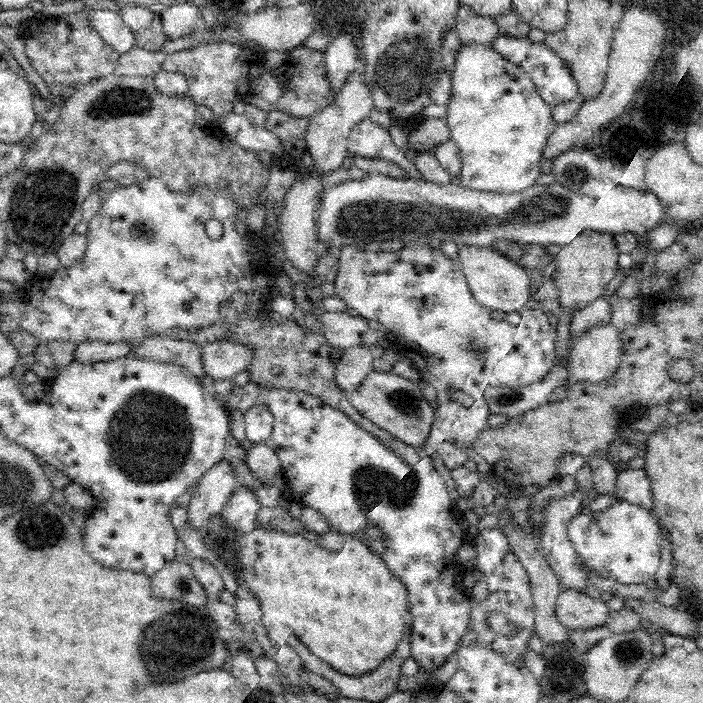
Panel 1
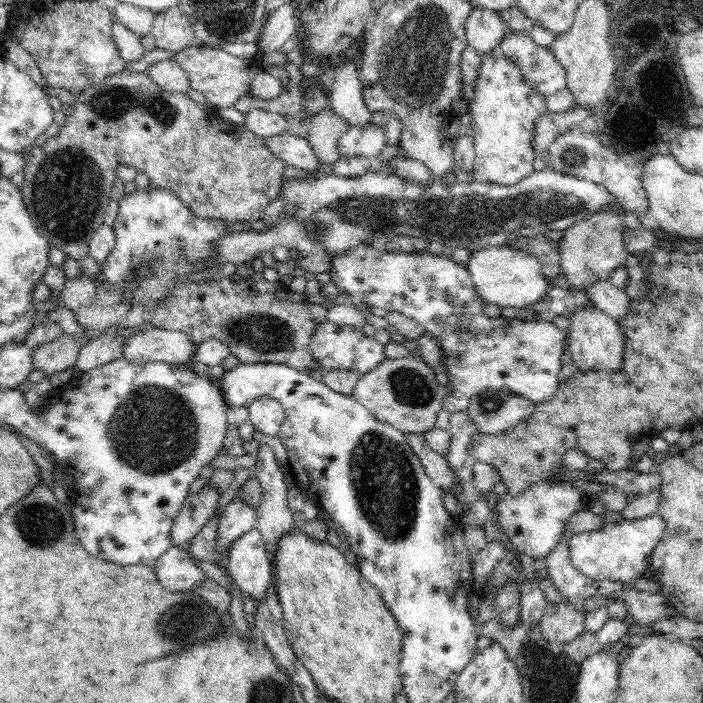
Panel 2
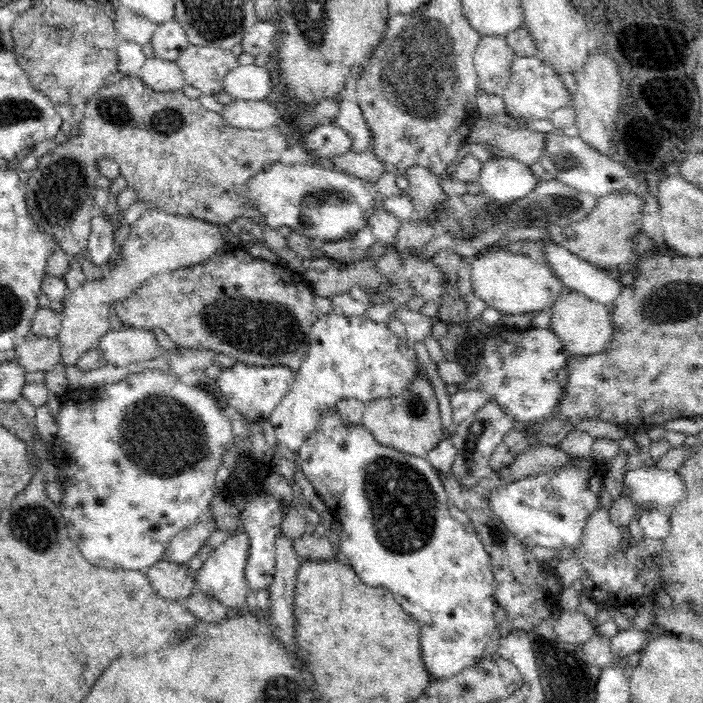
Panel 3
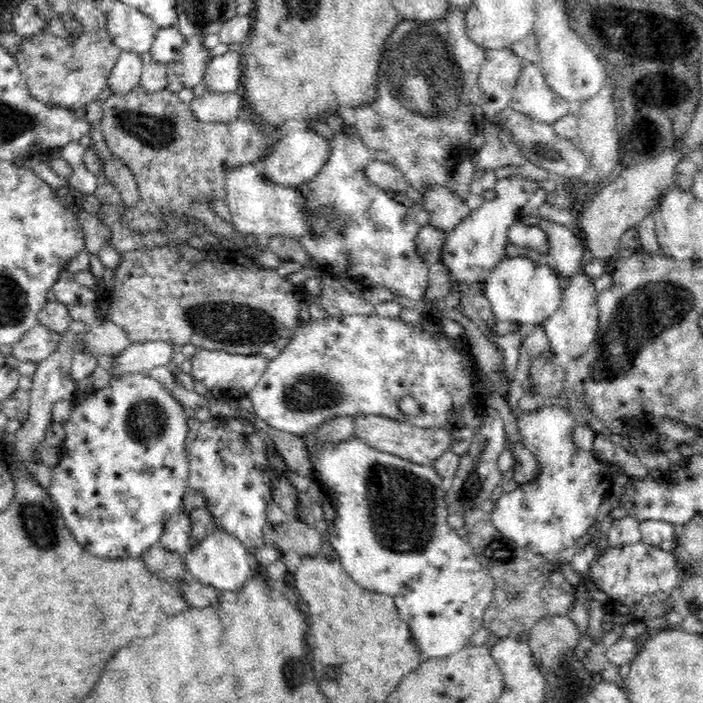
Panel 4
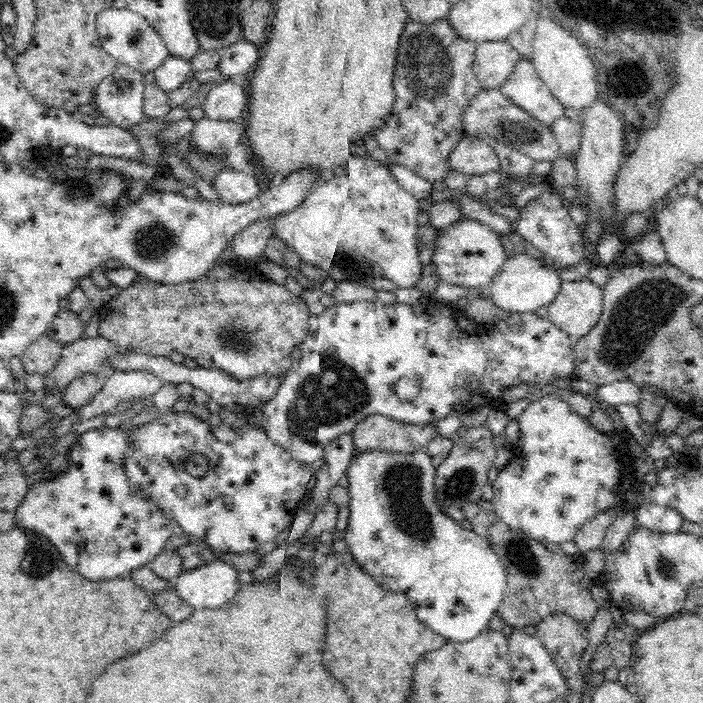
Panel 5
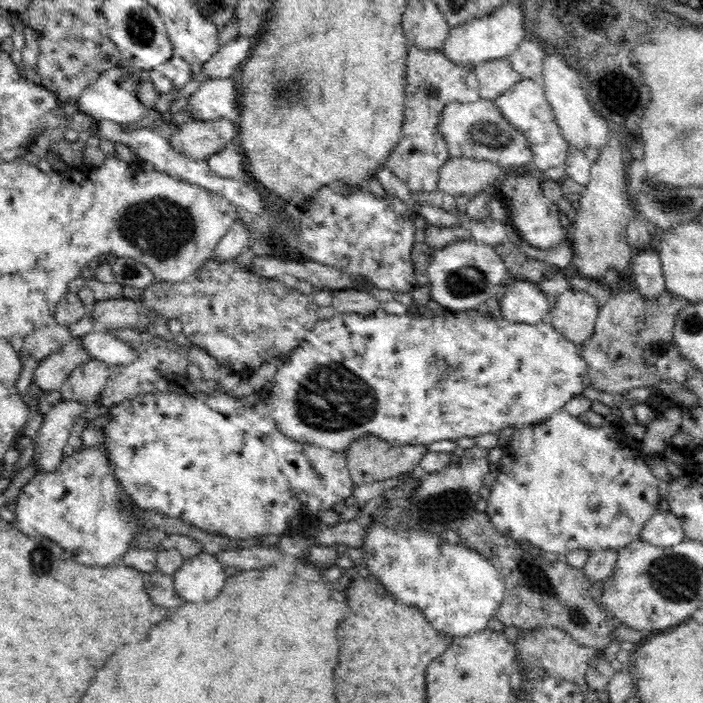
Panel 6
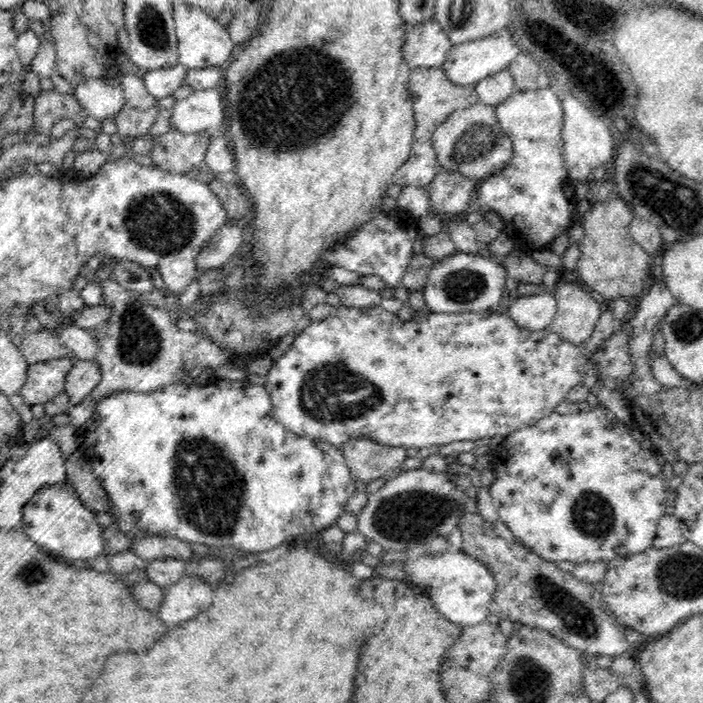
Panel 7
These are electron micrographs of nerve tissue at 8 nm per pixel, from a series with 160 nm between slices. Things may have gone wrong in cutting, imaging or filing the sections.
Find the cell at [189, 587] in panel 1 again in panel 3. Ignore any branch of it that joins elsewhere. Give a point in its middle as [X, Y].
[176, 583]

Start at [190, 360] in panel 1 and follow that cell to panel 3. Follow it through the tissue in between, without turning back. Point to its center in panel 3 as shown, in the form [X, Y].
[129, 346]

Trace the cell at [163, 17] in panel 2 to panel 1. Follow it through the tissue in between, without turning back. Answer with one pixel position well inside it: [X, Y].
[180, 21]

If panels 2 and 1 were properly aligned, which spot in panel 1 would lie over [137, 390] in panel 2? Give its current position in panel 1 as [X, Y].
[132, 397]

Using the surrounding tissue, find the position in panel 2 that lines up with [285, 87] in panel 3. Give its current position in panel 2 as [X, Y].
[290, 93]

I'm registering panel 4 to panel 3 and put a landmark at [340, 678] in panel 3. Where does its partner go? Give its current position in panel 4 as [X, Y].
[334, 671]

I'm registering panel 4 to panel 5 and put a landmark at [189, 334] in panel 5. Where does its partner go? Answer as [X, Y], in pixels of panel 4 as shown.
[181, 319]

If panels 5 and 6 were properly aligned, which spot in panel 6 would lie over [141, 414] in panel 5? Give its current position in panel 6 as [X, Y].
[142, 403]

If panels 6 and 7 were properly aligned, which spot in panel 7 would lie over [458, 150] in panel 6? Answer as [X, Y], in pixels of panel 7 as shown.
[461, 155]

